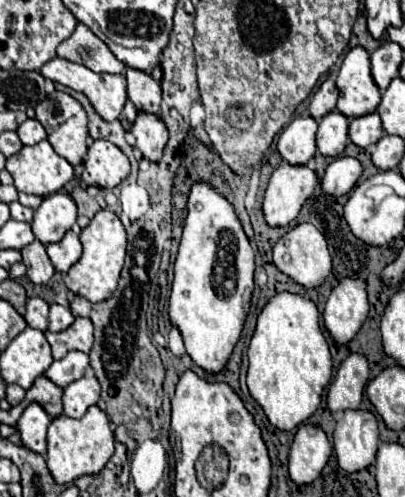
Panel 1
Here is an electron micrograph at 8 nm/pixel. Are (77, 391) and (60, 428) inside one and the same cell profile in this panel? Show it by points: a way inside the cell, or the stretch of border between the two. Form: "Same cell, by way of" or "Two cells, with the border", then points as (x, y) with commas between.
Two cells, with the border (63, 414), (65, 414), (67, 417), (72, 417), (73, 419), (82, 419), (83, 415), (85, 415), (89, 407), (97, 406)

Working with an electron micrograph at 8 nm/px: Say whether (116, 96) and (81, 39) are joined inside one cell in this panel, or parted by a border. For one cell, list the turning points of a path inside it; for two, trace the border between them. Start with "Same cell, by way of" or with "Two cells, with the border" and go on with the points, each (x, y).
Two cells, with the border (57, 57), (84, 65), (95, 73), (124, 74)

